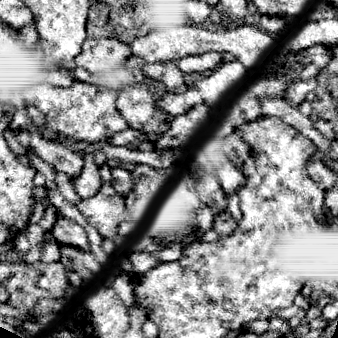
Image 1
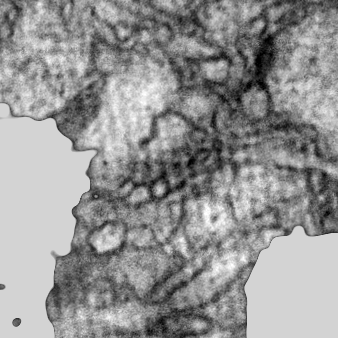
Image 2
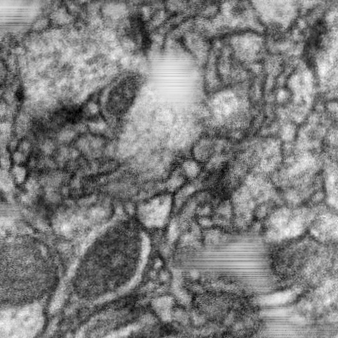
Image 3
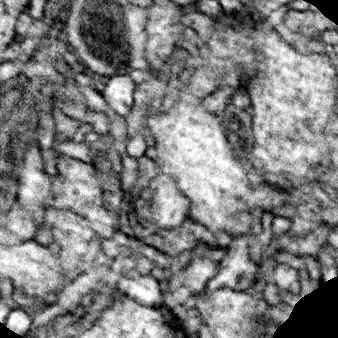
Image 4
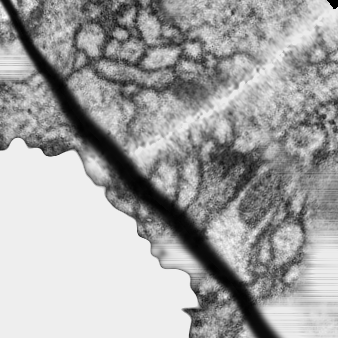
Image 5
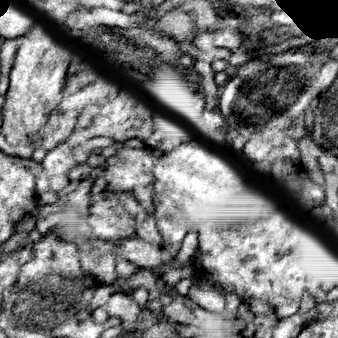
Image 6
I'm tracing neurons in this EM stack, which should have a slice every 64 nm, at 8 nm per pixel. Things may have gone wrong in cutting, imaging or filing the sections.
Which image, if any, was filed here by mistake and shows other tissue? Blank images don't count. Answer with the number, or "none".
none

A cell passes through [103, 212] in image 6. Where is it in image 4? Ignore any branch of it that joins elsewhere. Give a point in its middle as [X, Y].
[197, 274]

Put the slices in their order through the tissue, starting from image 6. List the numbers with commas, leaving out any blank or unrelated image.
6, 3, 4, 2, 1, 5

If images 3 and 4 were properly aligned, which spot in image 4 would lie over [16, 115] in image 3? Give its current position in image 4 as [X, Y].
[278, 33]

